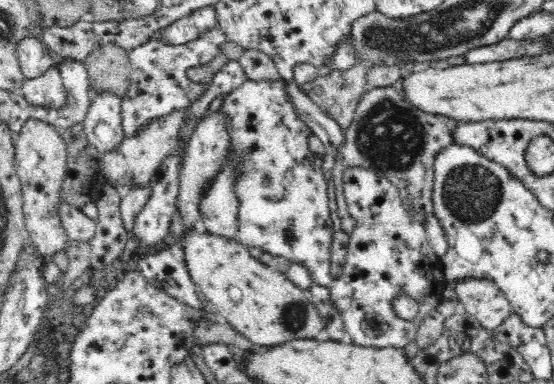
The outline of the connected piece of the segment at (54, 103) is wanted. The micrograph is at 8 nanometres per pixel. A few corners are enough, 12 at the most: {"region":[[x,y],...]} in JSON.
{"region":[[59,66],[24,78],[26,104],[58,109],[66,103]]}

